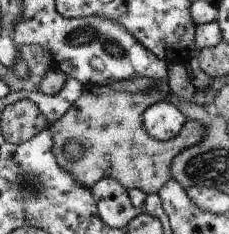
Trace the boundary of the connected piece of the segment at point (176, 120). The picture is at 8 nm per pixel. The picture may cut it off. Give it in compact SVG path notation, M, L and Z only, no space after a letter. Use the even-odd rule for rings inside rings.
M167 101L156 102L143 109L141 118L147 133L162 142L177 137L188 120L182 110Z

